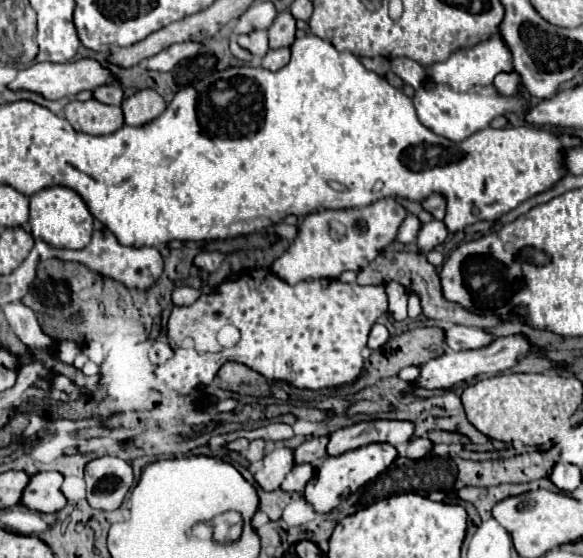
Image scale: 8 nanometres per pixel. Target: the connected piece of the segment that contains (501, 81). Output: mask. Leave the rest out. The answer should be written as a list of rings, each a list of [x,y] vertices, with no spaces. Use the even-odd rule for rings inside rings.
[[[512,72],[512,74],[498,74],[496,80],[494,80],[494,84],[496,84],[496,88],[502,94],[510,96],[510,94],[516,94],[516,88],[520,84],[520,76],[516,72]]]

